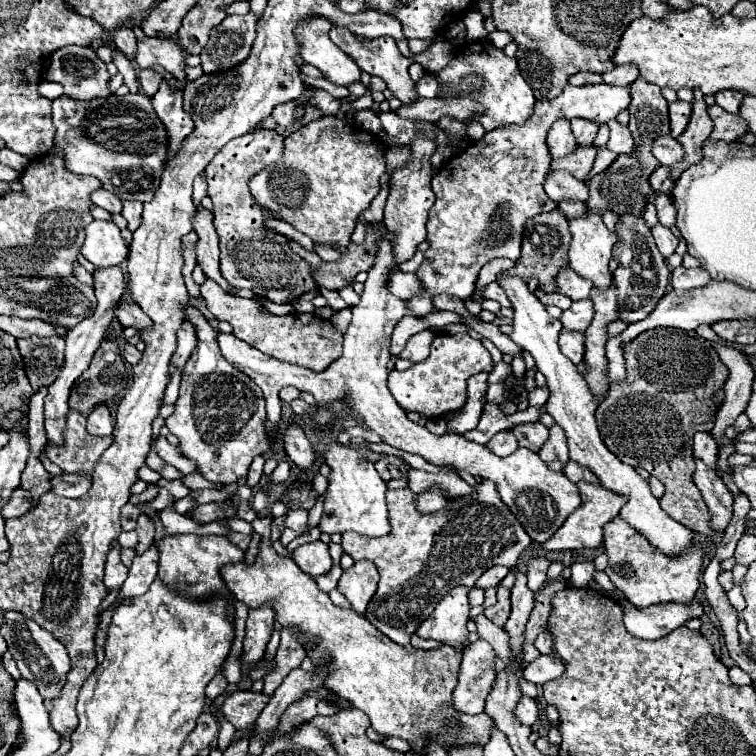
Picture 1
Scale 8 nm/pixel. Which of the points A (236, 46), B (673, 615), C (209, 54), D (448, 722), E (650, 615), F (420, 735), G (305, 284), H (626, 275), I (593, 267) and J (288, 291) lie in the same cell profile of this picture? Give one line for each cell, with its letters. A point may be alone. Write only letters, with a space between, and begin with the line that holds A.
A C
B E
D F
G J
H
I

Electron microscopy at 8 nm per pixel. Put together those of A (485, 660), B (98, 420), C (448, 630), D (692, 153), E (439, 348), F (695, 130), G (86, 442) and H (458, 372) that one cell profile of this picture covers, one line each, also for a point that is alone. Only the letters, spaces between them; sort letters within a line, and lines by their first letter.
A
B
C
D F
E H
G

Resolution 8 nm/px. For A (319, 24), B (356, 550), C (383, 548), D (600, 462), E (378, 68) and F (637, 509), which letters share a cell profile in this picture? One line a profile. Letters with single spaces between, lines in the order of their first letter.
A
B C
D F
E

